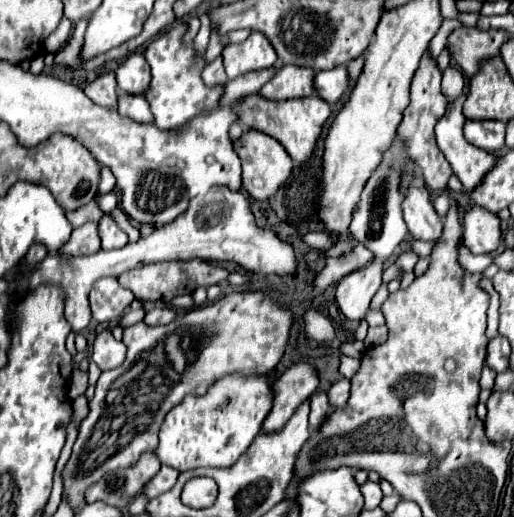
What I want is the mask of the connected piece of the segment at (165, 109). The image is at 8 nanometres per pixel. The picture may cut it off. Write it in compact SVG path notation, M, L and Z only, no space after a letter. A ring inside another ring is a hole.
M180 21L178 25L160 33L146 47L146 61L152 67L152 81L150 81L148 89L144 91L144 97L152 109L154 123L160 129L172 129L200 113L214 111L224 93L224 85L208 87L204 83L202 71L206 67L206 61L196 55L194 41L188 41L188 43L184 41L186 31L188 31L188 25L184 21Z

